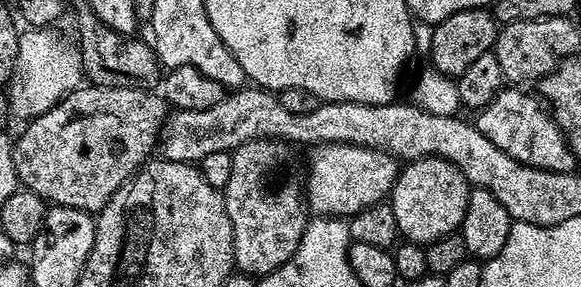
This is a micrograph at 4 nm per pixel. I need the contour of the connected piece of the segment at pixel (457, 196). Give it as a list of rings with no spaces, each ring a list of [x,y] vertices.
[[[422,157],[406,162],[400,168],[399,178],[395,180],[389,198],[400,238],[426,247],[437,239],[456,232],[465,219],[465,207],[469,203],[471,191],[472,186],[468,185],[465,175],[445,159]]]

